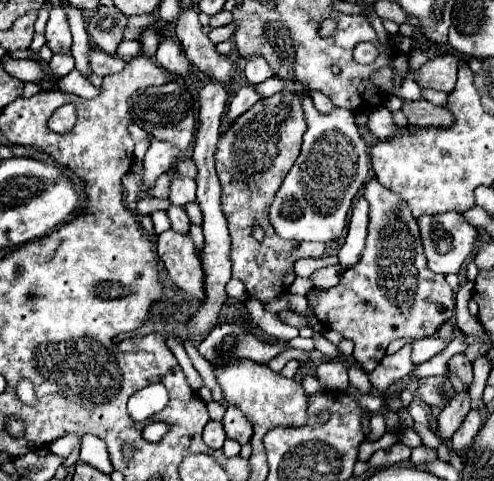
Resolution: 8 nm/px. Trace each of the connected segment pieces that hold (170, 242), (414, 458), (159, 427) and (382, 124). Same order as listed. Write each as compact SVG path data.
M166 230L158 236L158 256L162 258L170 278L178 288L204 302L204 272L200 260L194 254L194 242L190 236L182 236L174 230Z
M421 445L416 448L412 448L410 462L413 464L432 462L438 458L437 452L434 449Z
M152 422L144 428L144 438L148 442L158 442L168 432L168 426L164 422Z
M378 106L368 114L368 130L376 138L386 140L386 138L392 138L398 132L398 126L392 120L392 112L386 106Z

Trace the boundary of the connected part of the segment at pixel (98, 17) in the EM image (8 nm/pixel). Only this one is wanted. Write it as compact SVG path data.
M98 6L88 20L88 36L96 48L114 54L122 40L126 20L116 6Z

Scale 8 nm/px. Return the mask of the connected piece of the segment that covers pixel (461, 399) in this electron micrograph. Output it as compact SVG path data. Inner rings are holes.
M462 390L440 412L440 416L438 416L438 436L448 442L452 438L452 434L464 422L468 412L470 412L470 394L468 394L468 390Z

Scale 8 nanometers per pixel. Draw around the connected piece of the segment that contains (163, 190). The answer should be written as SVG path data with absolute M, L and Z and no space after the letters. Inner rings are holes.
M172 168L172 170L168 170L166 174L162 174L162 176L158 178L158 182L156 182L156 186L154 186L154 190L152 190L150 194L152 194L152 196L156 196L156 198L168 198L170 184L172 184L174 176L176 176L176 170L174 170L174 168Z

